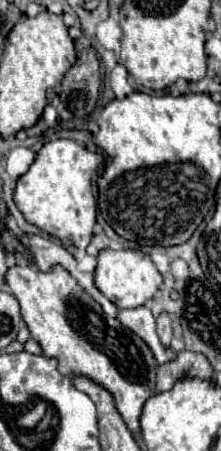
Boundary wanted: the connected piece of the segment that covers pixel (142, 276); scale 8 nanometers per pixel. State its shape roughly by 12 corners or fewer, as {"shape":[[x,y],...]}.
{"shape":[[104,249],[96,287],[118,307],[140,307],[162,285],[150,255]]}

